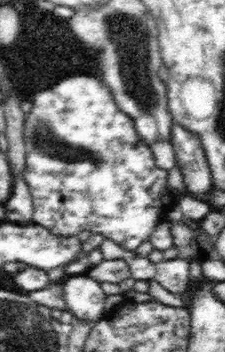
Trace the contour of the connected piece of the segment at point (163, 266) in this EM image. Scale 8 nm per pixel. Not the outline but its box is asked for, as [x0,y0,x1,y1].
[153,257,190,295]

